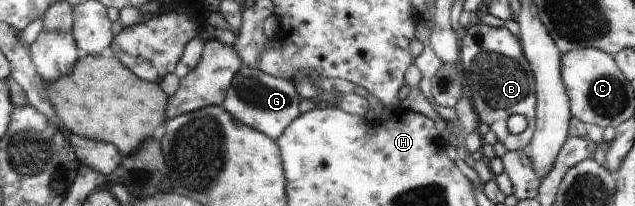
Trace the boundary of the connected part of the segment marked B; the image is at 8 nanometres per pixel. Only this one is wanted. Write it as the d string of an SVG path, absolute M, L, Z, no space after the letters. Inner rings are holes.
M474 20L462 31L459 47L463 95L474 102L478 123L486 124L508 151L526 152L535 135L536 94L531 64L526 62L520 42L504 27L488 28ZM514 114L521 114L528 121L528 128L515 136L507 128L507 120Z

